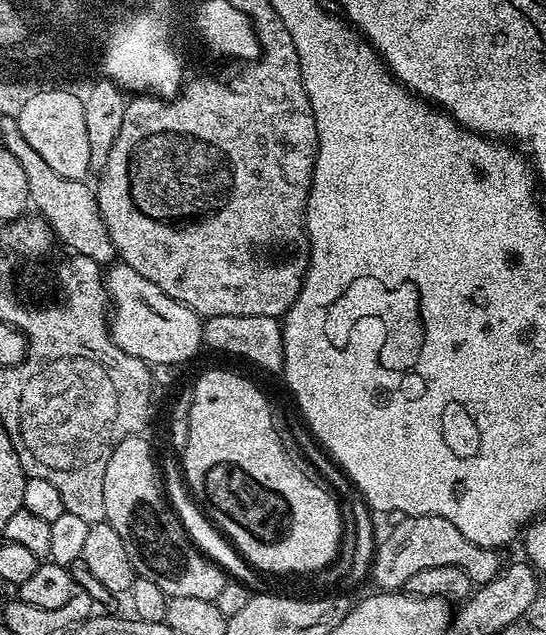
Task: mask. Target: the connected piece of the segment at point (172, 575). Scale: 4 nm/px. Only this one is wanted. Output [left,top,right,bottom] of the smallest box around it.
[104,434,228,599]

